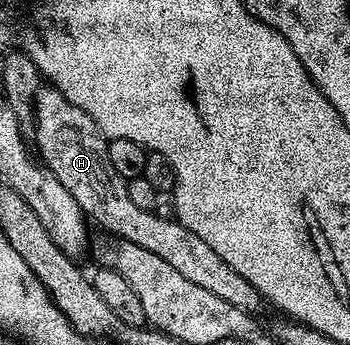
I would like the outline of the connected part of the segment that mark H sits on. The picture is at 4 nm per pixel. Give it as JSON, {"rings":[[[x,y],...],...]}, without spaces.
{"rings":[[[43,84],[38,87],[38,94],[34,97],[34,142],[37,157],[43,166],[47,166],[72,192],[76,204],[80,204],[83,214],[91,223],[94,222],[107,234],[115,234],[117,238],[132,240],[132,244],[140,244],[140,248],[148,248],[155,256],[176,272],[181,272],[191,284],[197,284],[207,292],[220,296],[220,300],[228,300],[228,304],[236,304],[236,308],[257,311],[260,295],[248,280],[239,272],[237,266],[224,264],[204,240],[196,232],[184,228],[181,221],[173,217],[161,218],[154,210],[139,208],[128,197],[127,179],[121,178],[112,168],[112,160],[108,160],[107,139],[98,125],[72,100],[65,98],[53,84]]]}

